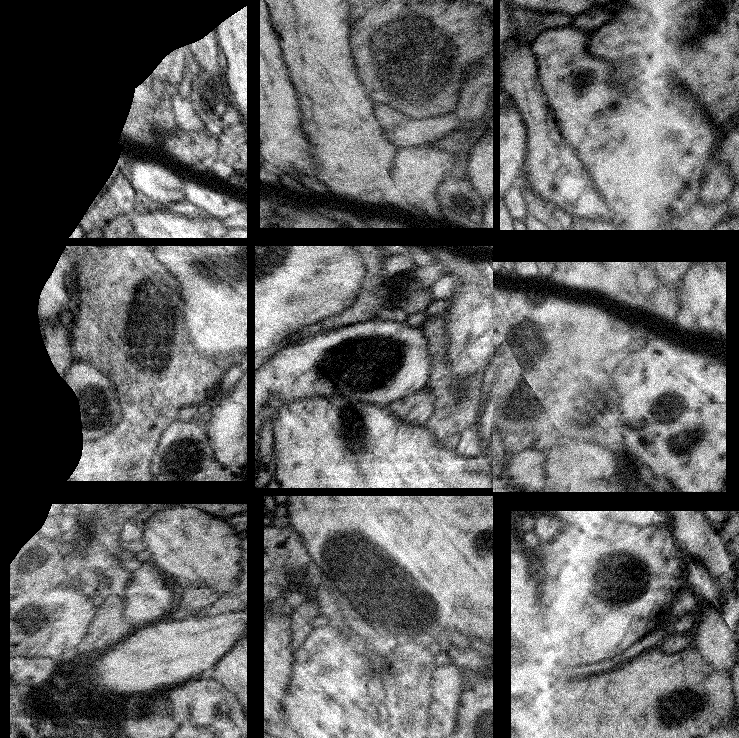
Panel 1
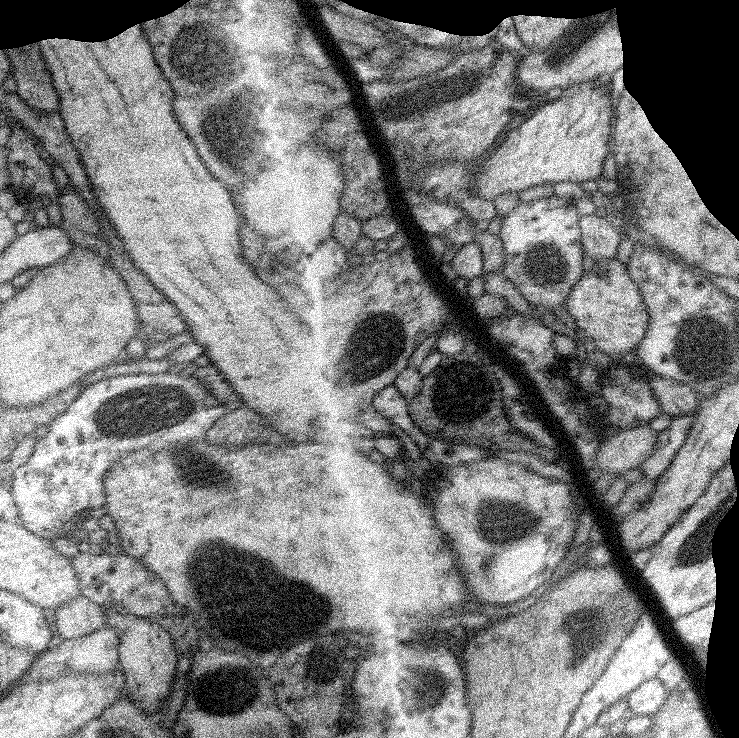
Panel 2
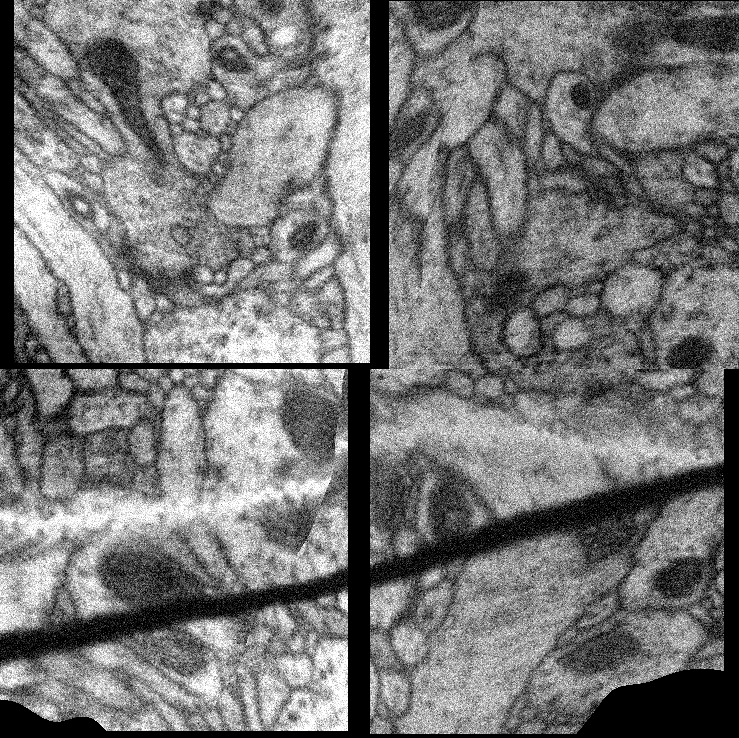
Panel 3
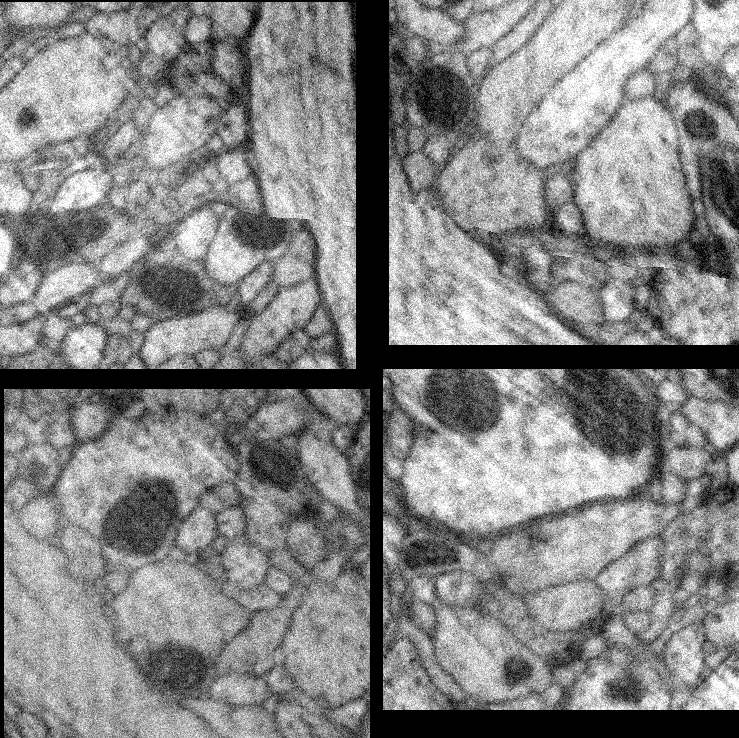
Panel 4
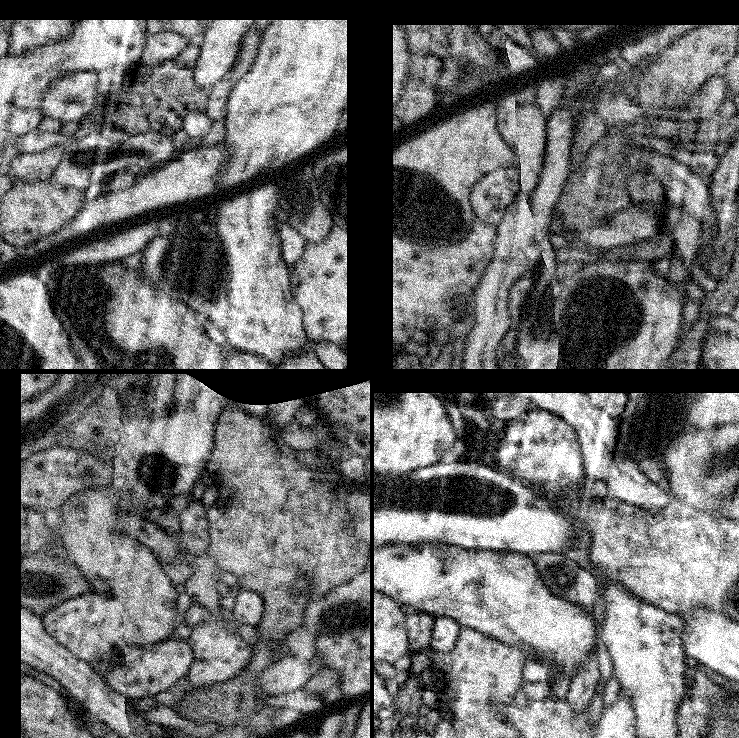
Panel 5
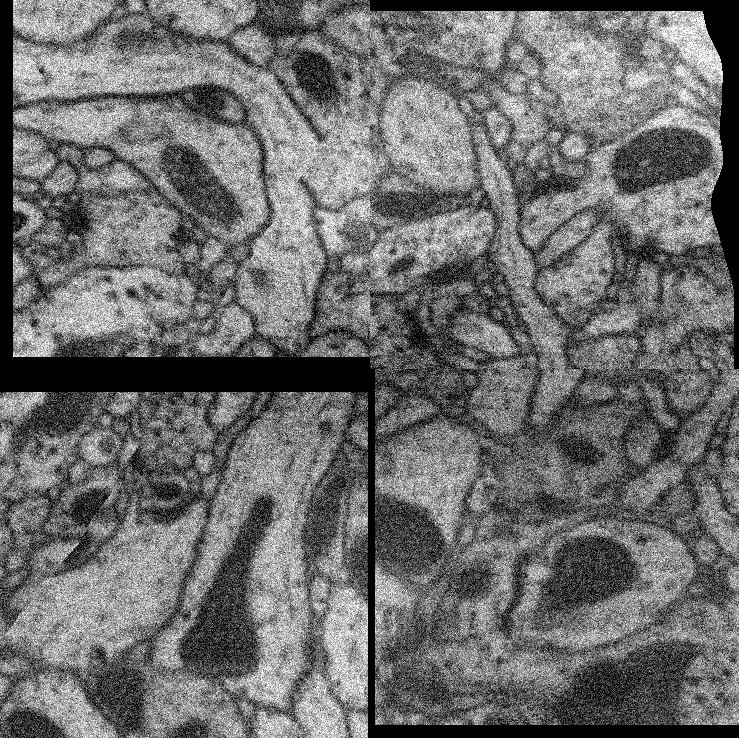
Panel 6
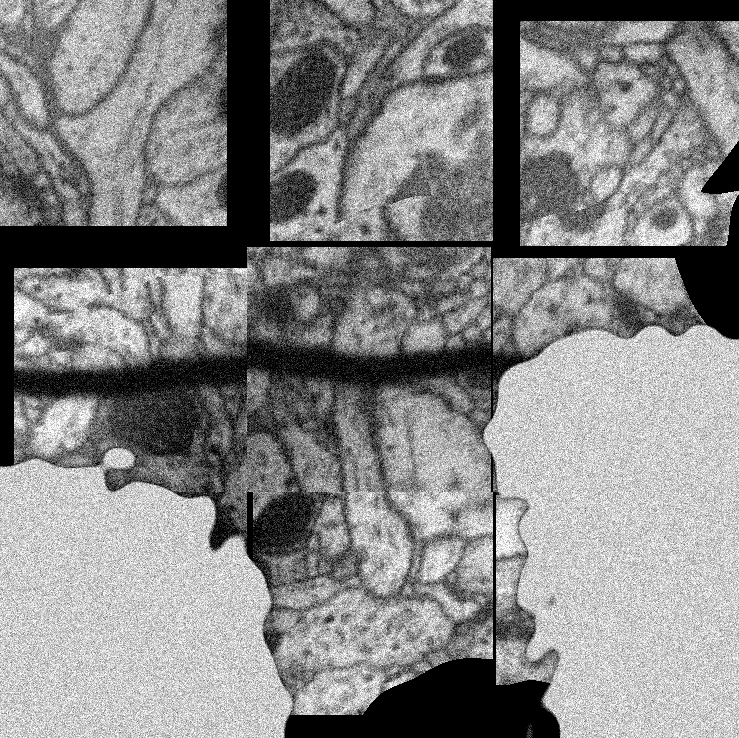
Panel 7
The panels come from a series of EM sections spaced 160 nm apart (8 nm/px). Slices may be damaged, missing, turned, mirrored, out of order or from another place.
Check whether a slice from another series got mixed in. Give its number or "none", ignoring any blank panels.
4

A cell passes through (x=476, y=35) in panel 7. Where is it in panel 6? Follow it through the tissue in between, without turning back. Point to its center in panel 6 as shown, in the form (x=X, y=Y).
(x=213, y=103)

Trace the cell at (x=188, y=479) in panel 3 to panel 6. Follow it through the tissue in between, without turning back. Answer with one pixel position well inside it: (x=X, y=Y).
(x=497, y=403)

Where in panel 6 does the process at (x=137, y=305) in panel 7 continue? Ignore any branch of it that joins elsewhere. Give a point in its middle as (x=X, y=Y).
(x=568, y=235)

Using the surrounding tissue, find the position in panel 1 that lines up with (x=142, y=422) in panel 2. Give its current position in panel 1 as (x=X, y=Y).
(x=341, y=383)

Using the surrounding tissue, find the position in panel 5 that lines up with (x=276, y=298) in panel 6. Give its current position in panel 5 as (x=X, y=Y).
(x=649, y=722)

